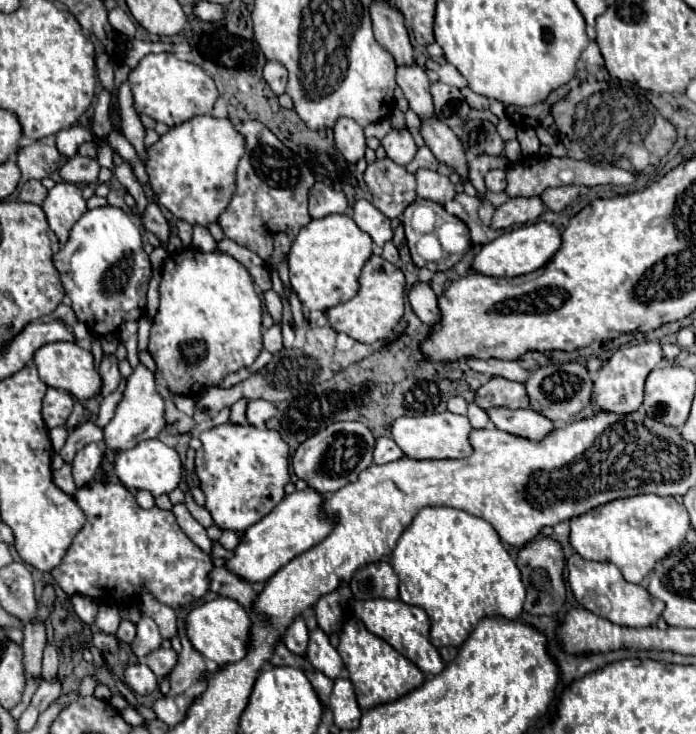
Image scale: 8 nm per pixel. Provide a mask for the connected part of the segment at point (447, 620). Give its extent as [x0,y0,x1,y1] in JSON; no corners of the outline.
[391,507,525,647]

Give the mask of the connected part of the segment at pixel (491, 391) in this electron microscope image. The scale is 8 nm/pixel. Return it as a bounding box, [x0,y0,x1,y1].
[475,377,529,409]

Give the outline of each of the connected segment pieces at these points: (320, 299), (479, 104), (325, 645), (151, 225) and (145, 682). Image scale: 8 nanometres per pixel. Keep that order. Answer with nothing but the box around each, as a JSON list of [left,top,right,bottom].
[[289,215,371,311],[461,87,489,109],[307,627,343,679],[141,201,169,243],[125,663,157,695]]

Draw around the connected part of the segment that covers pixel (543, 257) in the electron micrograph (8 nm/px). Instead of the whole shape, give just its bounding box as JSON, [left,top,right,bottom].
[473,221,561,277]

